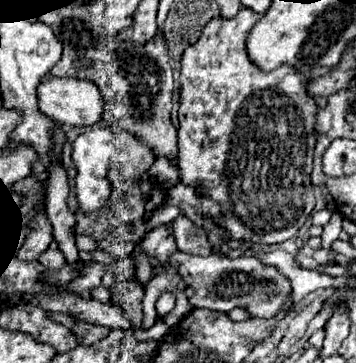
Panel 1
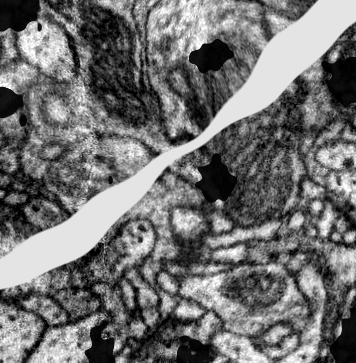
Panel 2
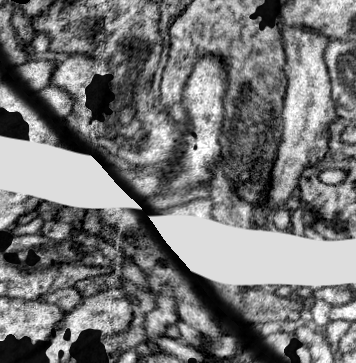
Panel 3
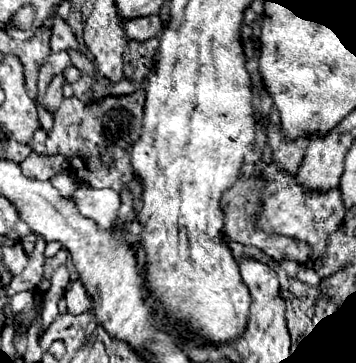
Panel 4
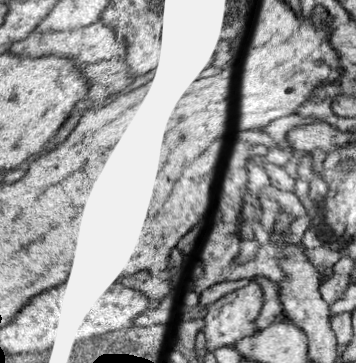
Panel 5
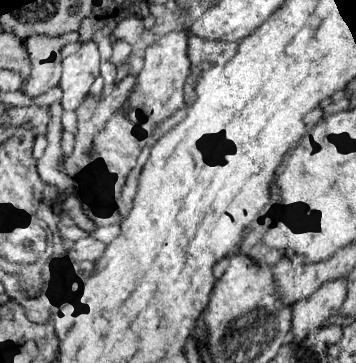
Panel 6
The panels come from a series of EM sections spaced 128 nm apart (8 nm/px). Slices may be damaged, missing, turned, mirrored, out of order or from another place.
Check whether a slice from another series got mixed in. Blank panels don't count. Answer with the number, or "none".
none

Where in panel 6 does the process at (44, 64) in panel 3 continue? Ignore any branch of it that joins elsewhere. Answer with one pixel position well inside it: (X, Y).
(313, 312)

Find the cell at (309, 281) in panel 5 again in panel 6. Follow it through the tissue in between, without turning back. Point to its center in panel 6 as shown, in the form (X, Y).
(8, 50)

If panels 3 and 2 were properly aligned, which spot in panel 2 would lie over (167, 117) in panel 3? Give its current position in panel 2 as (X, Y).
(162, 97)

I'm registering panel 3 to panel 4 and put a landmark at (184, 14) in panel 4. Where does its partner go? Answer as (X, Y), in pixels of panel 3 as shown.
(43, 276)

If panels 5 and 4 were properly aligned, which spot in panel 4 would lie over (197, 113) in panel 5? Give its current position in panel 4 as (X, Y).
(199, 200)

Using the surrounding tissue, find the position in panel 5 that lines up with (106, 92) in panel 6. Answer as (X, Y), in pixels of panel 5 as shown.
(221, 274)

